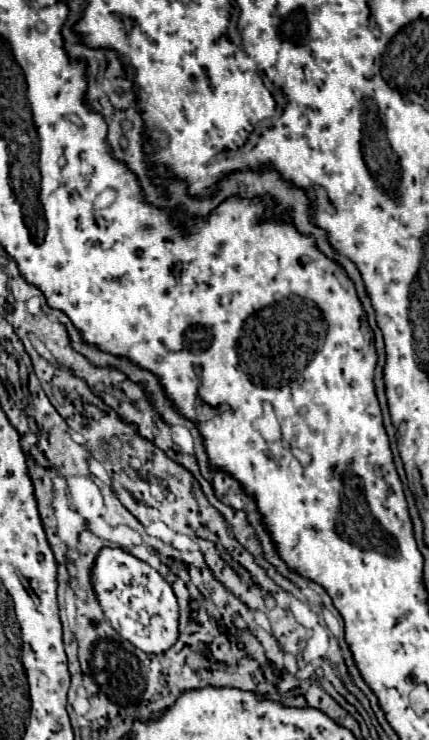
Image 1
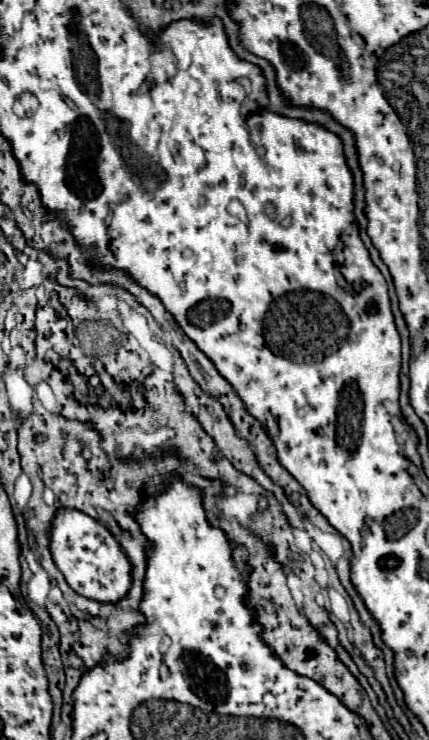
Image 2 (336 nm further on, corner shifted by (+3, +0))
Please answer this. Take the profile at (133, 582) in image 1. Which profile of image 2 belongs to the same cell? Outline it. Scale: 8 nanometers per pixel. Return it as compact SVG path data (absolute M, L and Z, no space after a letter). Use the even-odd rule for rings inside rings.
M60 510L52 522L50 550L56 566L64 574L66 582L84 598L116 604L128 596L132 588L132 562L120 550L120 542L108 532L108 528L94 518L78 510Z

